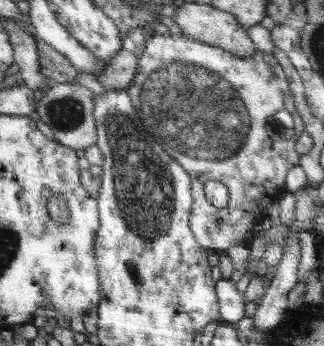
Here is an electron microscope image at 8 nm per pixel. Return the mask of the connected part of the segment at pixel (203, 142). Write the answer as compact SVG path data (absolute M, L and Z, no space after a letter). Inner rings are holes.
M174 31L170 35L148 34L143 51L142 57L138 60L137 72L134 74L134 79L130 86L126 88L126 91L128 91L130 97L133 99L133 105L140 112L143 128L150 132L150 137L157 139L158 145L167 151L192 179L191 193L193 205L189 222L192 224L194 237L204 249L219 250L220 253L225 253L226 249L230 249L234 245L251 242L257 226L268 218L266 214L268 205L279 201L287 193L287 189L284 189L286 173L294 165L299 165L301 159L301 155L297 153L296 149L296 135L301 128L301 118L297 115L294 98L292 98L292 86L285 76L284 67L273 53L265 53L258 50L258 53L255 53L253 56L240 57L237 54L230 53L229 50L225 50L221 46L208 45L206 42L185 36L178 31ZM208 181L220 181L228 187L230 201L228 201L227 207L216 208L206 200L204 187Z

